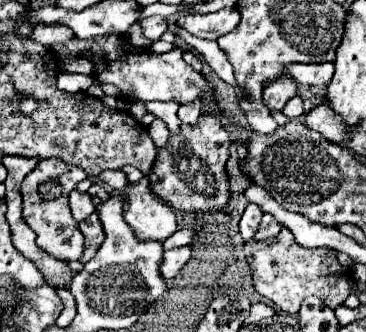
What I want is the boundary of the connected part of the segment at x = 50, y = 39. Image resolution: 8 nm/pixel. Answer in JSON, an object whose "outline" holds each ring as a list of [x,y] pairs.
{"outline":[[[36,23],[30,39],[42,43],[48,49],[52,49],[54,43],[66,43],[68,39],[76,39],[76,35],[74,35],[74,31],[70,27]]]}

